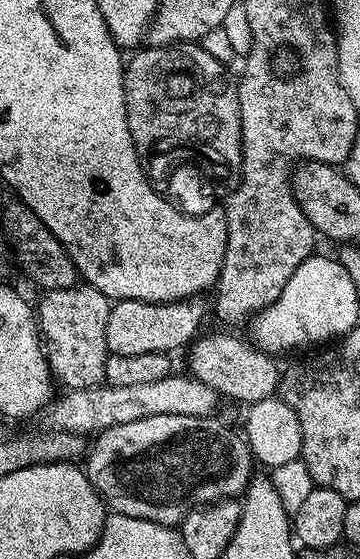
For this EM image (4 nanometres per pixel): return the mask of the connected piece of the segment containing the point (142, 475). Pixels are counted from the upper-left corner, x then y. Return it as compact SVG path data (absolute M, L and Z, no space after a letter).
M153 415L150 418L134 419L134 423L122 423L105 429L87 450L88 480L112 513L130 515L134 519L146 519L169 527L179 526L191 509L213 505L215 501L239 498L252 484L252 450L237 430L236 434L230 426L215 419L212 415Z

